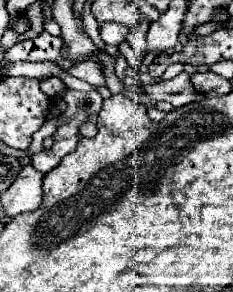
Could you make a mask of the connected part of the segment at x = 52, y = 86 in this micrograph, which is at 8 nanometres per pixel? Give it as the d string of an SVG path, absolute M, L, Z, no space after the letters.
M48 77L48 79L44 79L44 81L40 83L40 87L42 87L42 91L44 91L48 97L52 97L52 99L62 97L64 91L66 91L66 85L64 85L62 79L58 79L58 77Z

